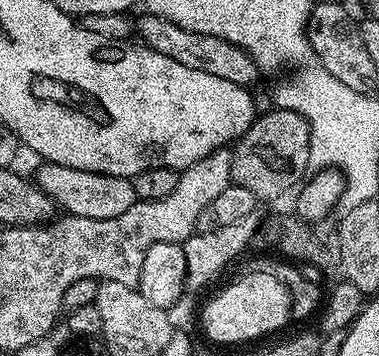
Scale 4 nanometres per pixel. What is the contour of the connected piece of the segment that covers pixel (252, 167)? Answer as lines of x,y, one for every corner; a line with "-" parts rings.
271,110
265,115
264,112
257,114
250,129
246,129
231,148
232,181
242,185
242,189
250,189
257,201
286,194
310,171
310,129
307,121
292,110

